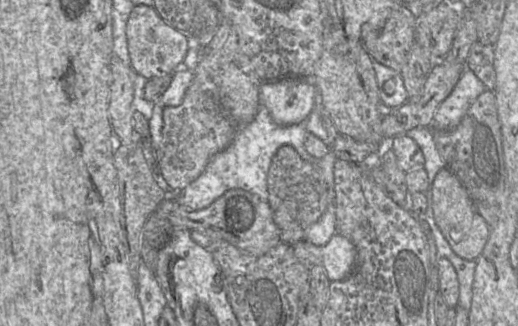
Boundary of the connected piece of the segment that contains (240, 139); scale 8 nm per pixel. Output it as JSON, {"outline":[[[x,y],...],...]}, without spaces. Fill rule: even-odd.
{"outline":[[[261,105],[254,120],[242,127],[230,145],[217,153],[209,161],[202,174],[181,191],[179,204],[188,210],[201,210],[231,189],[243,189],[266,201],[269,196],[267,177],[272,159],[281,146],[290,145],[295,148],[302,159],[314,166],[327,185],[328,206],[321,217],[310,225],[305,233],[306,241],[316,246],[325,245],[337,232],[334,164],[338,158],[330,150],[322,158],[310,155],[304,147],[305,132],[305,121],[302,124],[280,125],[273,120],[267,108]]]}

